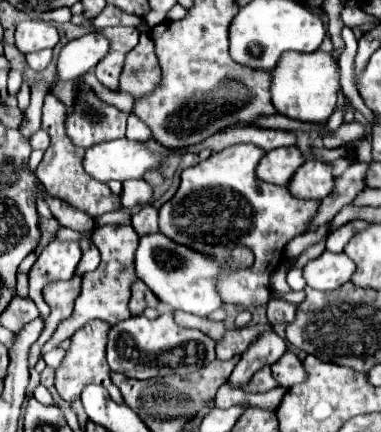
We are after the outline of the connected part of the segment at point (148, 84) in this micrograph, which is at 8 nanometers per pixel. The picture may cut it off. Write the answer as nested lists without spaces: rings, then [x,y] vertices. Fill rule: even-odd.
[[[148,34],[140,36],[134,50],[128,52],[120,88],[132,92],[136,98],[152,92],[160,82],[160,66]]]

